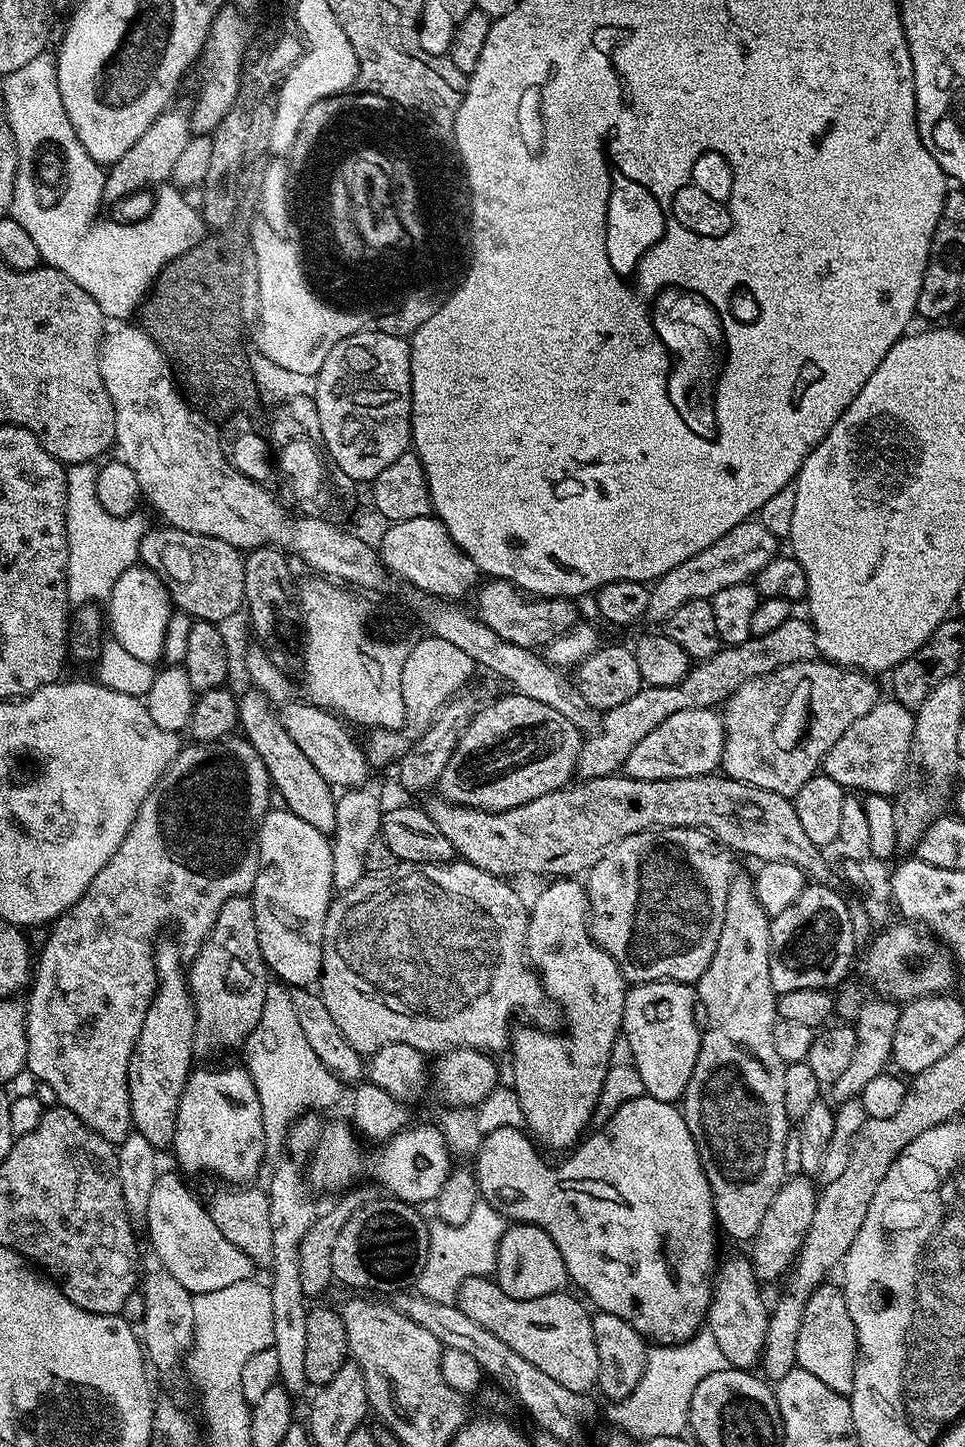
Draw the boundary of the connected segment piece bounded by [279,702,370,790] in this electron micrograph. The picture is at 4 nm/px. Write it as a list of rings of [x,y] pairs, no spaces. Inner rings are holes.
[[[301,702],[301,704],[285,703],[279,709],[280,721],[286,728],[286,734],[294,738],[298,750],[306,754],[306,759],[312,763],[314,770],[326,778],[333,789],[347,790],[359,788],[362,784],[369,783],[370,765],[364,749],[359,743],[352,741],[350,733],[344,729],[345,721],[337,713],[327,708],[317,708],[315,704]]]

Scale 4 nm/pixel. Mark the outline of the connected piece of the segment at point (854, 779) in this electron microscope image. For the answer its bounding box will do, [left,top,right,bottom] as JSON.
[822,698,914,798]

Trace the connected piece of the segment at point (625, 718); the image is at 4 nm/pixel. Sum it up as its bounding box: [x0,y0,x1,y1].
[576,614,817,780]

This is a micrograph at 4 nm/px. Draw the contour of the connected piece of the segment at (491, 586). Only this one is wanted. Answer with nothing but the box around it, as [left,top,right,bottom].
[474,578,578,650]

